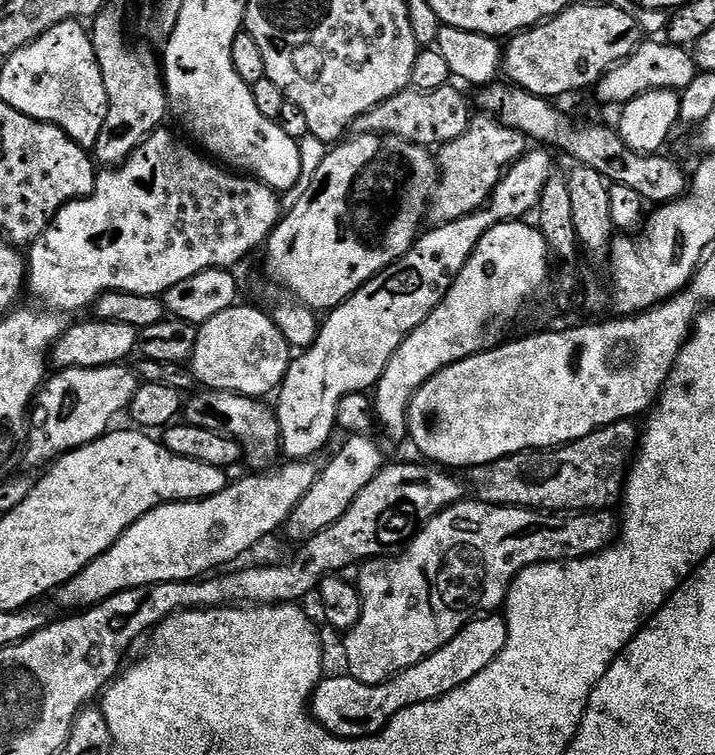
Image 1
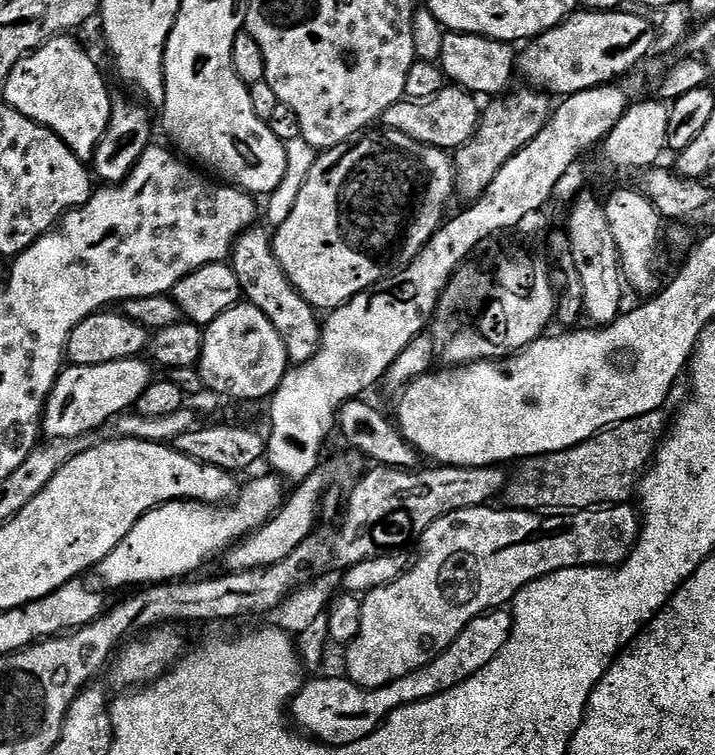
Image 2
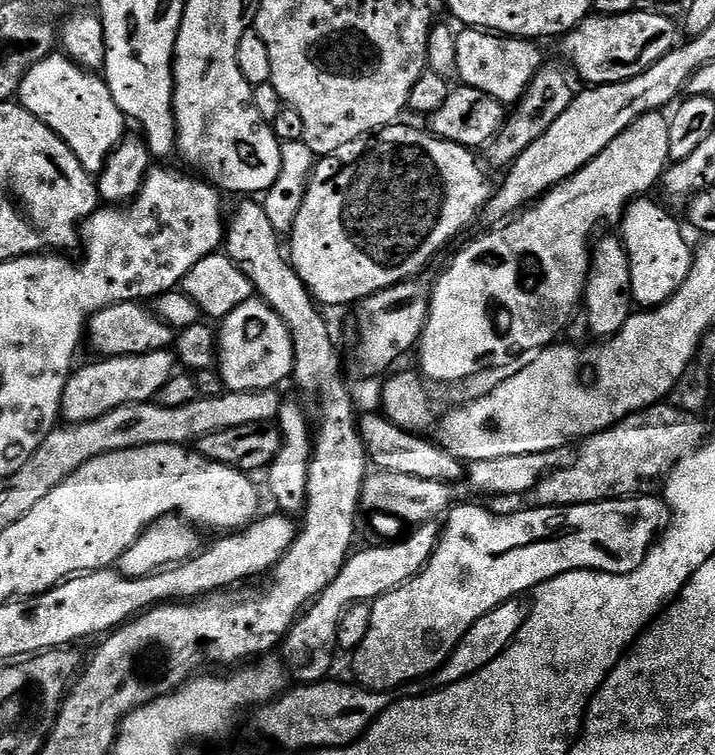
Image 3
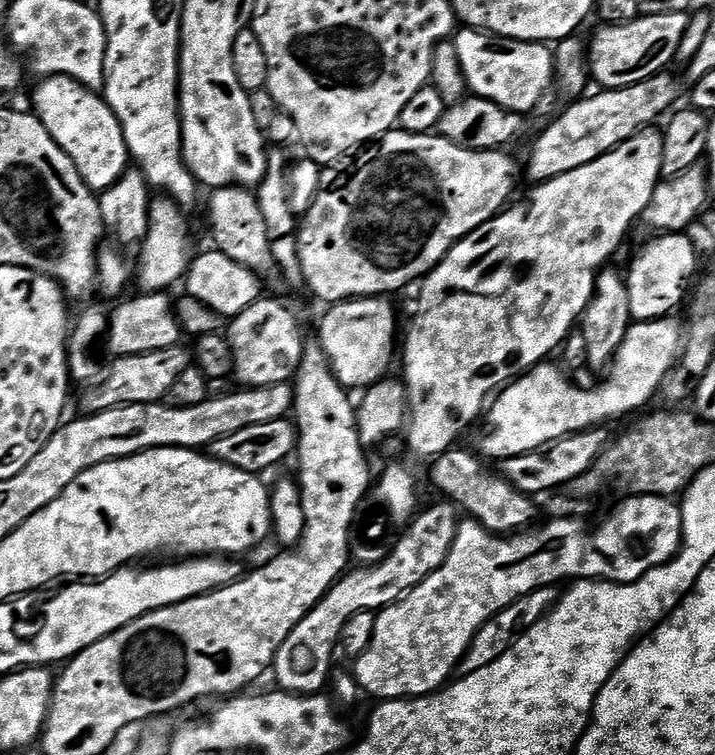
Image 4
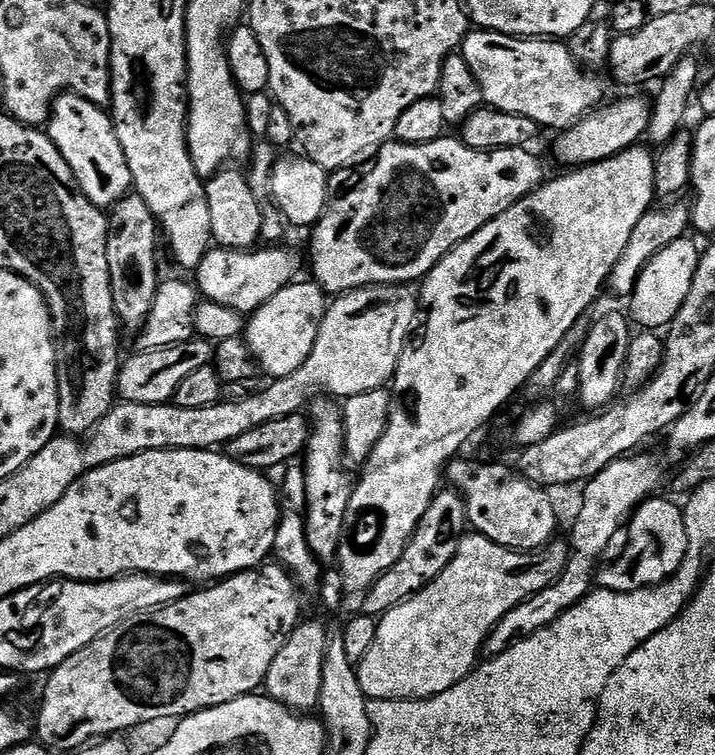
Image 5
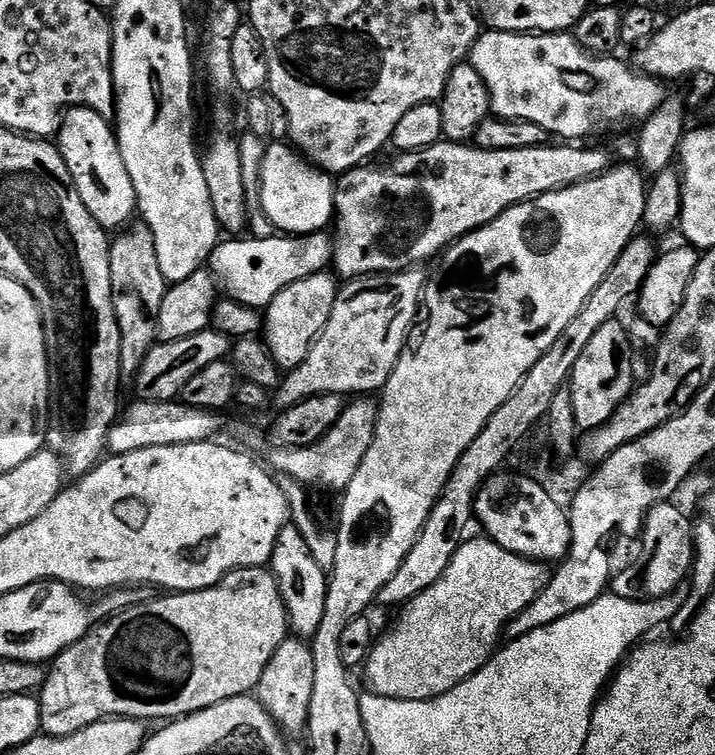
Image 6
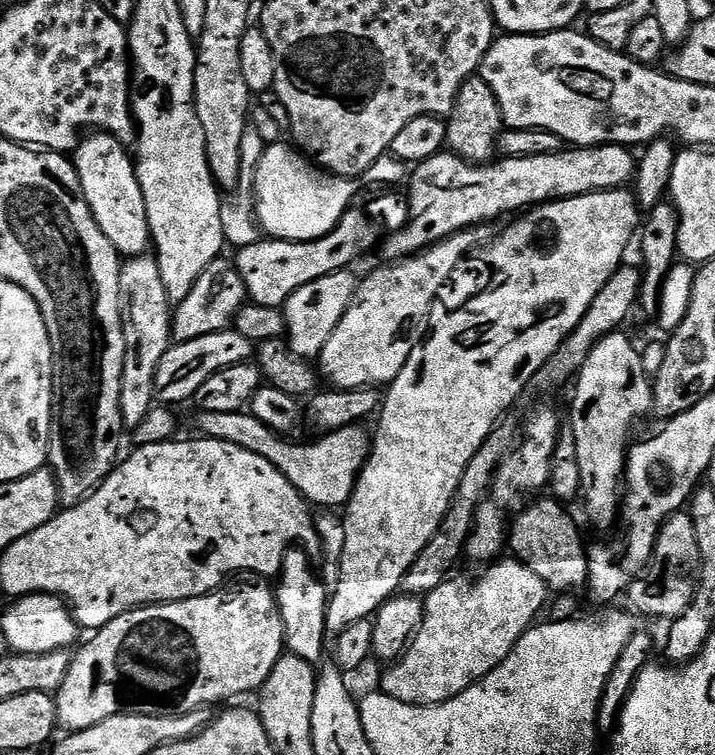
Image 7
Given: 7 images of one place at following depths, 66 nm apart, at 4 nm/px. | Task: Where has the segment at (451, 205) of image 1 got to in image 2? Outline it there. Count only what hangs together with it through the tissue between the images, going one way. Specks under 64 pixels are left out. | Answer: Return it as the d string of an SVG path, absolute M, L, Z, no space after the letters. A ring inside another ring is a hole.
M513 91L503 98L493 99L489 103L492 105L483 109L476 136L464 147L455 149L456 187L459 195L465 196L465 201L477 200L486 186L494 182L494 174L498 174L498 170L502 170L502 166L506 166L506 162L510 162L510 158L526 147L551 120L554 111L554 104L548 101L551 99L543 91L528 91L532 92Z

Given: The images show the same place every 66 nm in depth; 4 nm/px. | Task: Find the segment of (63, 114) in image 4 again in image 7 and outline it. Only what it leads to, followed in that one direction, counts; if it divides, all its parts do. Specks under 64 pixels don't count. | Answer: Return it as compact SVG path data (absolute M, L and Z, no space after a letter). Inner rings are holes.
M93 131L77 143L74 163L82 194L102 234L110 238L121 257L145 255L150 248L148 215L146 202L142 198L142 186L136 177L136 166L129 149L114 139L109 132Z

